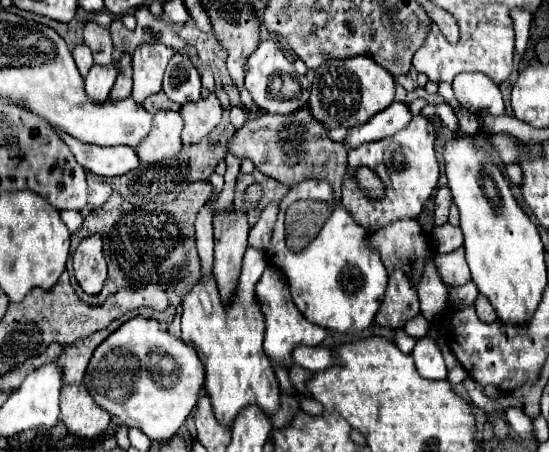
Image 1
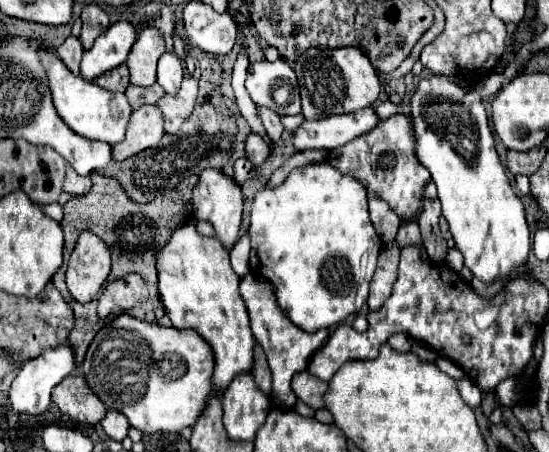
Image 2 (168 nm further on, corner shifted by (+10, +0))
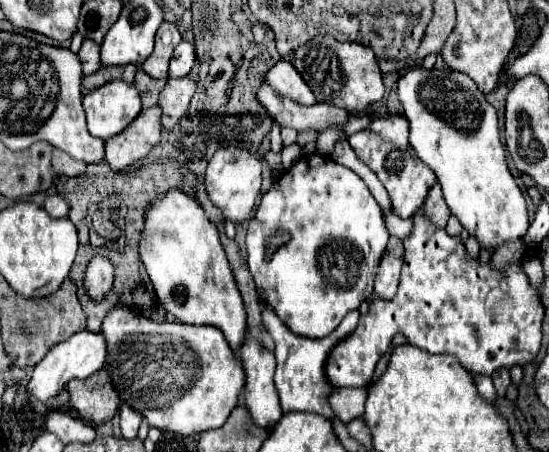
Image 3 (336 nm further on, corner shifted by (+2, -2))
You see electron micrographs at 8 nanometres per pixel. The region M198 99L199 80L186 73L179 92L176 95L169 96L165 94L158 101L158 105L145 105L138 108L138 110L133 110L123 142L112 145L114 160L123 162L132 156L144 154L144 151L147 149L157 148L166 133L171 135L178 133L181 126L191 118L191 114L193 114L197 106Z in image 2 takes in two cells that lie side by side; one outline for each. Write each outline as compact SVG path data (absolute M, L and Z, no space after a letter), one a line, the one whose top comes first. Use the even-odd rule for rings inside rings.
M186 73L183 77L179 92L174 96L165 94L158 101L158 109L164 118L164 130L174 135L179 132L191 114L193 114L199 99L199 80Z
M145 105L133 110L123 142L112 145L114 160L123 162L144 154L147 149L157 148L166 133L163 114L157 105Z

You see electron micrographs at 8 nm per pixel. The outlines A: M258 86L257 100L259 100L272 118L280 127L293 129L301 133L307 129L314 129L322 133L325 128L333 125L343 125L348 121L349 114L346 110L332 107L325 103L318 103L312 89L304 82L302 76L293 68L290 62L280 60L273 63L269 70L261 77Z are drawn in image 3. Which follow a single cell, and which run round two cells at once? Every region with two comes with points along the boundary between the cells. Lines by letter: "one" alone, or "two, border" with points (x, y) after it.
A: two, border (261, 83), (268, 84), (273, 89), (288, 95), (303, 105), (311, 106), (317, 103)

